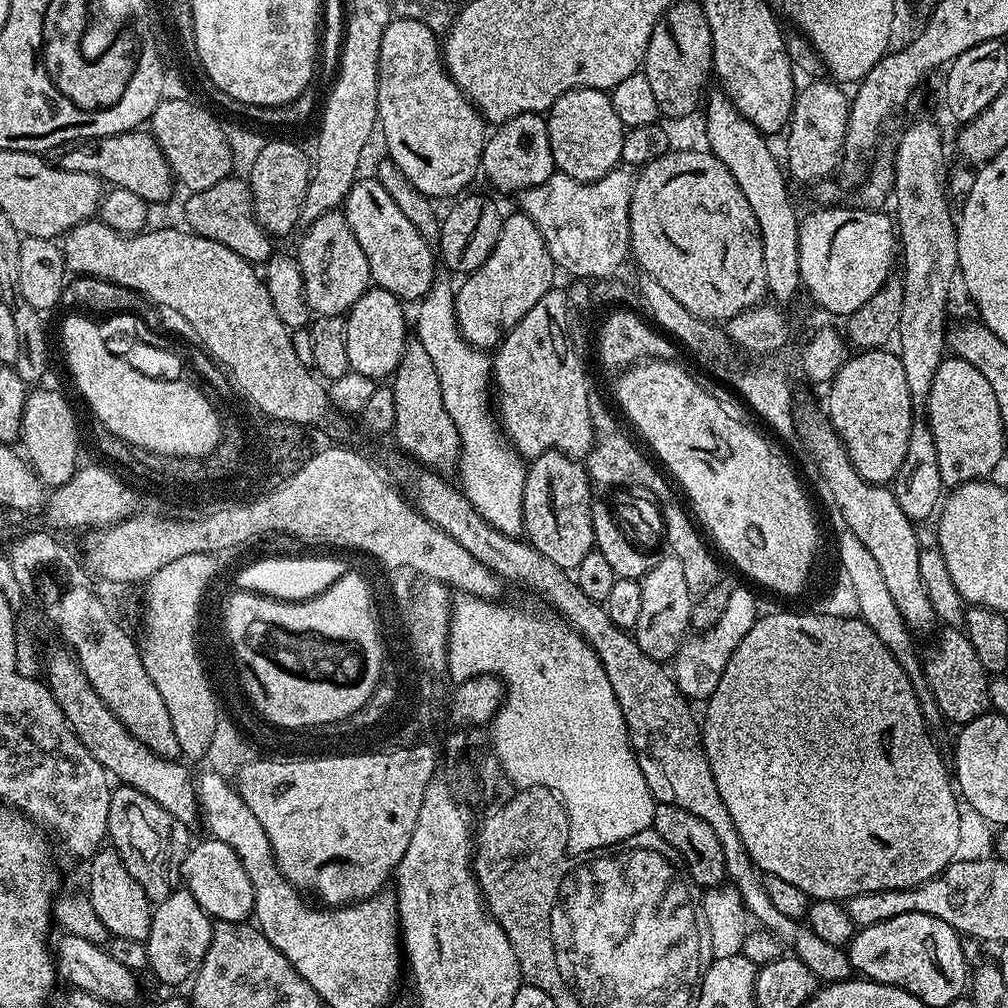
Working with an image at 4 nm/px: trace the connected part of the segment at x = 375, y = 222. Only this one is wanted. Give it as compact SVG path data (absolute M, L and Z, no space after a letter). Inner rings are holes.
M375 178L357 179L348 191L342 211L346 222L350 222L350 230L354 230L354 238L358 238L358 246L362 246L362 254L366 254L366 262L370 262L370 274L375 287L390 290L390 294L402 302L420 300L431 290L436 280L436 264L438 268L434 250L426 238L414 230L414 222L410 222L410 218L398 210L394 198L386 194Z

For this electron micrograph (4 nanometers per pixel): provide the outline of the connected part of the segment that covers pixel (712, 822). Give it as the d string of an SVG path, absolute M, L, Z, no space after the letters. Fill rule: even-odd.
M431 470L416 471L420 472L409 474L408 492L406 488L407 499L415 511L422 513L428 521L441 528L446 534L450 534L450 538L454 538L454 542L458 542L464 549L470 550L470 554L474 554L474 558L478 558L478 562L482 562L482 566L490 569L497 578L503 578L505 581L507 581L506 579L513 580L514 583L521 584L522 587L529 588L532 592L537 592L546 603L557 608L561 612L557 613L569 625L572 625L575 631L579 632L587 640L588 645L596 651L602 662L602 670L606 670L606 678L610 678L614 698L618 698L618 706L622 710L628 727L628 737L632 743L638 766L642 770L642 778L646 778L646 786L650 786L650 794L656 799L657 804L682 806L682 810L690 810L694 814L698 814L698 818L702 818L702 822L707 822L710 830L714 830L714 834L718 834L718 842L722 842L722 850L726 854L727 879L730 881L731 887L736 888L741 896L747 915L753 921L756 919L755 923L766 929L791 955L806 962L806 967L816 976L817 981L829 984L851 979L854 969L844 948L831 946L830 942L818 938L818 934L814 934L814 930L809 928L807 923L794 918L786 918L786 914L781 914L775 908L774 902L770 902L764 889L762 873L750 858L750 850L746 850L742 838L738 838L738 830L734 827L733 820L730 819L730 810L726 810L726 802L722 802L722 794L718 794L718 782L714 782L710 762L704 753L701 721L698 719L697 713L696 716L692 713L693 705L688 697L680 693L675 675L669 669L667 672L664 669L667 667L661 661L650 658L650 654L646 654L646 650L642 650L642 646L638 646L636 637L631 631L614 626L614 622L610 622L610 614L606 614L604 605L586 598L586 594L582 594L582 590L578 590L569 569L559 568L557 564L550 562L550 558L546 558L546 554L542 554L534 545L529 544L527 539L507 536L502 534L502 530L494 530L494 526L490 526L490 522L486 522L486 518L482 518L478 514L478 510L474 510L474 506L465 498L463 491L455 483L452 485L446 481L448 479L441 473Z

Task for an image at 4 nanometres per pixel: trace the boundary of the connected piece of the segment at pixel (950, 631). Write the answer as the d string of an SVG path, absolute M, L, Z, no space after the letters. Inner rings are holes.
M945 627L943 631L928 656L926 652L923 657L924 673L934 694L934 702L938 702L941 717L945 721L953 720L956 726L963 726L989 711L990 673L982 666L982 662L978 662L974 646L970 646L967 635L960 628Z

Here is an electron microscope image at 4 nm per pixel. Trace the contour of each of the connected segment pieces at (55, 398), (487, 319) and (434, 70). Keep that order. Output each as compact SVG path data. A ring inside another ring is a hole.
M40 386L29 391L20 427L20 440L22 445L24 444L23 451L26 453L26 459L35 470L41 484L55 489L62 487L61 480L67 480L68 473L72 472L76 451L76 432L73 432L72 416L62 403L64 396L60 392L51 392L44 387Z
M513 212L513 216L504 216L502 230L490 258L486 258L478 270L467 273L463 277L464 285L456 292L454 311L460 333L481 350L495 349L534 304L554 288L554 265L538 226L525 212Z
M394 18L390 22L390 26L386 26L386 34L382 34L382 50L378 58L378 106L380 107L378 128L381 133L384 131L384 144L388 147L388 152L386 152L387 159L396 163L398 170L402 170L402 174L406 174L406 178L423 196L429 198L437 198L436 196L459 197L465 191L463 188L475 176L478 176L484 158L484 141L486 139L486 131L484 132L484 128L486 129L486 121L481 116L480 111L462 94L460 87L448 76L448 72L444 69L441 41L438 39L437 33L430 30L430 26L422 26L422 22L402 20L399 18Z

